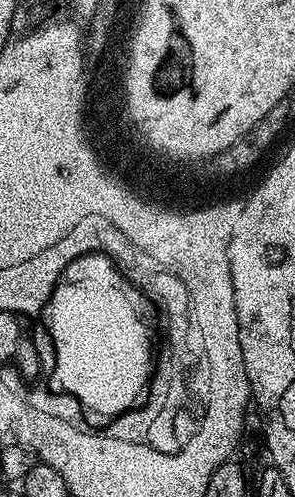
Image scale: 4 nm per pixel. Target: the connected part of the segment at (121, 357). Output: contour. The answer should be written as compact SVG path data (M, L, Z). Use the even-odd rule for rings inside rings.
M89 258L89 266L73 266L73 270L65 274L61 290L57 290L53 302L49 302L49 326L53 326L49 334L57 334L57 374L53 374L53 386L57 386L57 390L65 386L65 390L81 394L81 398L85 398L89 406L97 406L97 410L121 410L121 406L133 402L133 394L137 394L141 382L145 382L145 366L149 366L145 326L137 322L137 314L133 314L133 306L129 306L129 298L125 298L125 286L121 286L121 278L109 270L109 262Z

